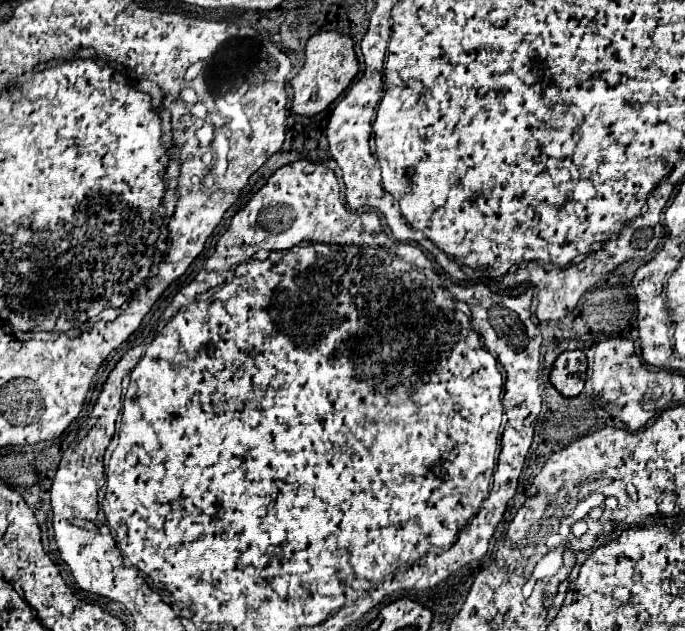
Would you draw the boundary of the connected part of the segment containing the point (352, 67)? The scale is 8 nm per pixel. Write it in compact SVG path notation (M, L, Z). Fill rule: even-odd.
M318 32L306 42L306 64L292 78L290 84L294 90L292 112L300 116L314 116L328 108L359 73L359 64L354 54L354 44L348 36L336 32Z

